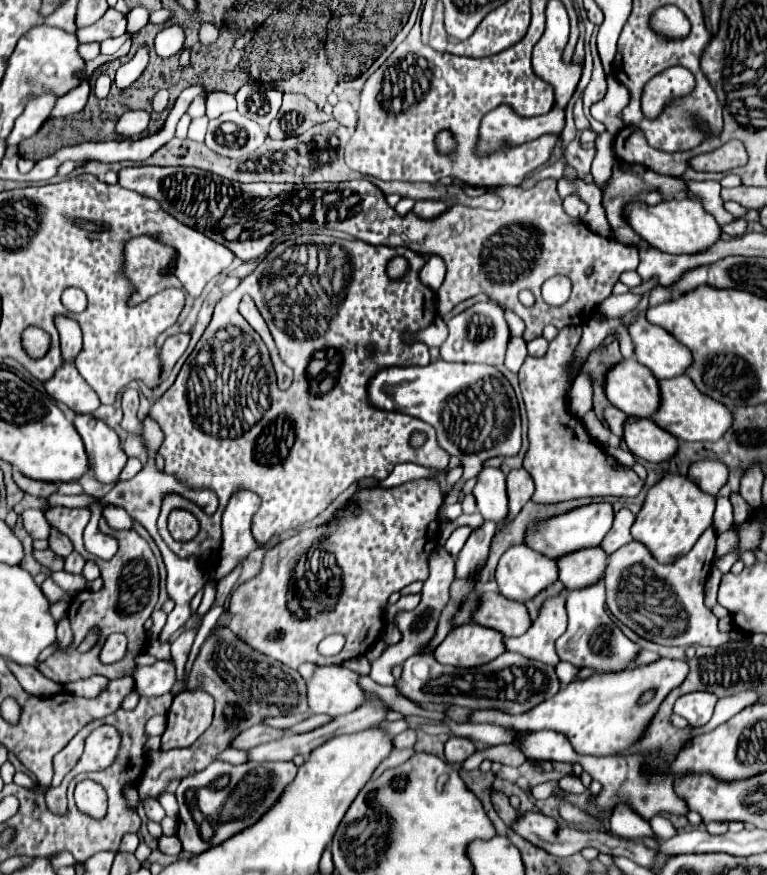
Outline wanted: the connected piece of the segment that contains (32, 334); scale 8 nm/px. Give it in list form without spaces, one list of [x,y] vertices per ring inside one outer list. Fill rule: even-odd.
[[[28,327],[23,331],[22,345],[32,359],[40,359],[48,353],[50,335],[44,333],[40,327]]]

